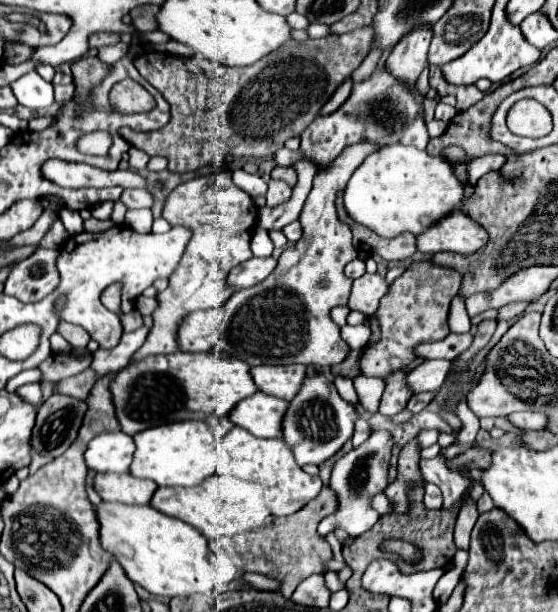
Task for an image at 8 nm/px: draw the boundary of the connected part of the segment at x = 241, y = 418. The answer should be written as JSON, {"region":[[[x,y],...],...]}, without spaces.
{"region":[[[257,390],[251,398],[239,402],[227,418],[257,438],[279,438],[279,418],[283,418],[283,410],[287,410],[287,402]]]}

